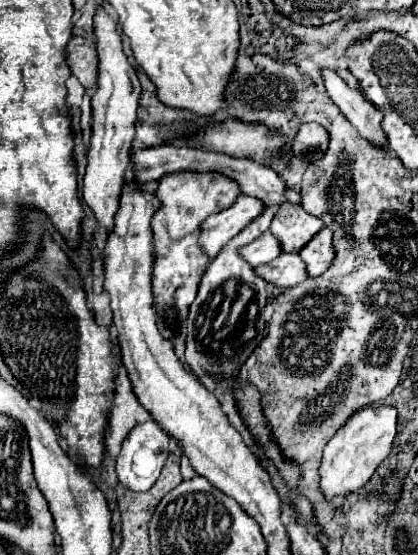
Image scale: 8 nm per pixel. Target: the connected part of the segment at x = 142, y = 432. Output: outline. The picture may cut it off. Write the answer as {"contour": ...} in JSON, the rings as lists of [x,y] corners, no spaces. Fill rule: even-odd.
{"contour":[[[142,422],[136,424],[122,442],[122,450],[116,460],[116,474],[118,482],[134,492],[146,492],[158,480],[158,474],[164,466],[168,456],[168,434],[156,422]]]}

